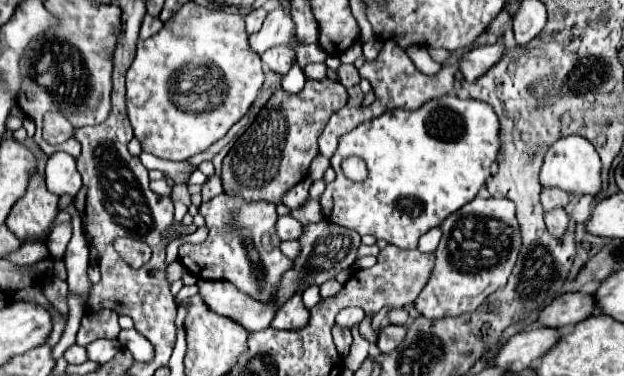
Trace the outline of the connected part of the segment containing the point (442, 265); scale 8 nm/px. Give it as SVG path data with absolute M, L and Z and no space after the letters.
M476 197L448 215L438 227L442 229L442 239L434 251L434 269L416 299L418 313L428 319L476 311L488 295L506 285L522 247L516 207L510 199Z

